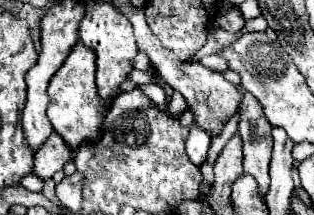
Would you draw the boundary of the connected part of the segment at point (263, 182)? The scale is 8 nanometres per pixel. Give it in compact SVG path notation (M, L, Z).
M237 86L243 92L243 102L241 102L241 120L239 120L239 134L243 138L243 170L245 174L251 174L261 190L261 198L265 198L269 190L269 160L271 160L271 148L273 148L273 138L271 138L271 126L259 106L259 102L249 96L241 86Z

